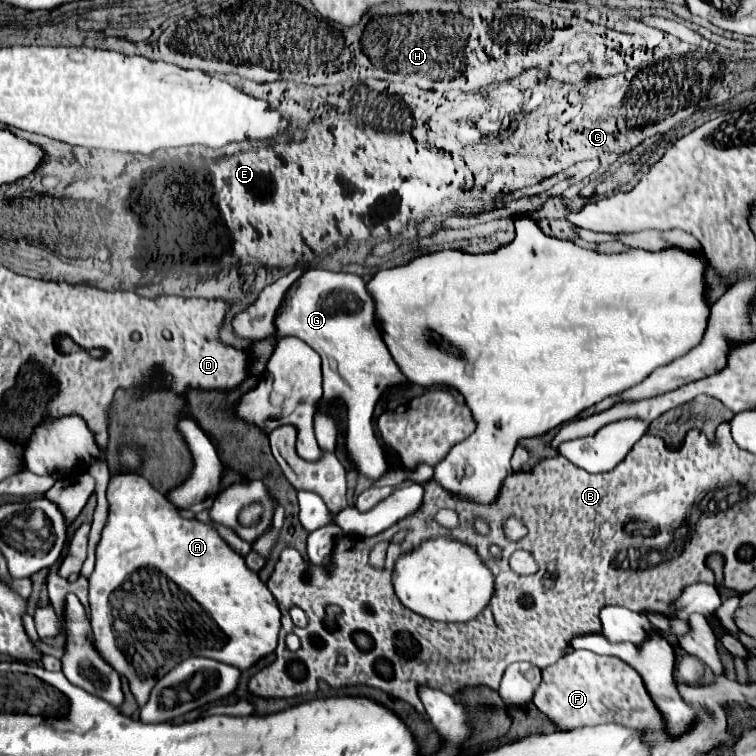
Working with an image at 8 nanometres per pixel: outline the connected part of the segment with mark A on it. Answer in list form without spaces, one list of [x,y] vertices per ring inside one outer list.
[[[117,474],[117,476],[113,476],[109,480],[107,500],[109,500],[109,518],[107,518],[107,524],[103,528],[101,542],[97,546],[95,570],[89,576],[89,606],[91,606],[91,616],[93,616],[93,632],[95,632],[95,640],[97,640],[97,650],[101,652],[101,656],[105,656],[105,660],[109,660],[109,664],[113,664],[113,668],[117,668],[117,672],[121,672],[121,676],[125,676],[129,680],[131,692],[135,694],[139,706],[143,706],[149,700],[149,692],[155,686],[155,682],[161,676],[165,676],[165,672],[173,670],[179,662],[183,662],[185,658],[191,658],[191,654],[193,656],[203,656],[203,658],[213,658],[213,660],[219,660],[223,664],[235,666],[239,670],[249,670],[257,660],[275,652],[277,636],[279,636],[279,630],[281,630],[281,612],[279,612],[277,600],[269,592],[267,584],[259,578],[259,574],[253,572],[251,568],[247,568],[243,556],[239,556],[217,534],[217,530],[213,526],[203,524],[195,518],[179,516],[179,510],[173,504],[169,504],[169,500],[165,500],[165,496],[161,492],[153,490],[153,486],[139,474]]]

